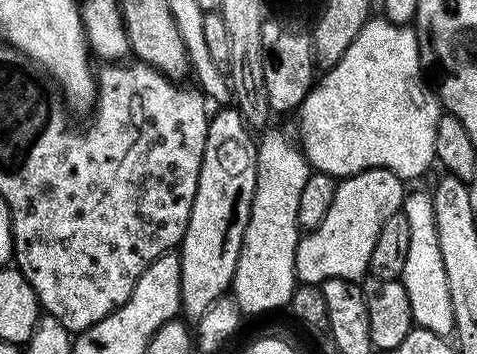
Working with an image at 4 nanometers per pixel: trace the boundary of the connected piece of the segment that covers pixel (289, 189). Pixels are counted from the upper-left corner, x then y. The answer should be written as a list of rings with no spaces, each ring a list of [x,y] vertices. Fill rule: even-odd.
[[[275,126],[261,136],[264,137],[259,137],[256,145],[256,181],[250,218],[230,289],[231,299],[245,317],[260,316],[275,308],[287,309],[291,305],[298,283],[296,251],[302,235],[298,226],[298,202],[310,175],[308,160],[295,139],[287,140],[283,130]]]

